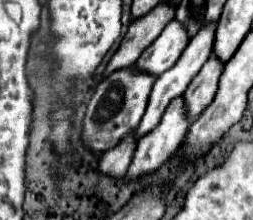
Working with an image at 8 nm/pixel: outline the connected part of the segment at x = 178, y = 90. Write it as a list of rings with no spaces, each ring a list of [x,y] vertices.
[[[209,25],[209,29],[201,29],[201,33],[197,33],[197,37],[193,37],[193,41],[189,41],[189,45],[185,47],[185,51],[181,53],[179,61],[165,73],[161,73],[157,79],[155,79],[155,85],[151,89],[151,95],[149,95],[149,103],[147,103],[147,111],[141,119],[141,123],[135,127],[135,141],[139,141],[141,137],[149,135],[159,123],[161,123],[161,117],[167,109],[167,105],[175,99],[175,97],[181,97],[187,89],[187,85],[191,83],[191,79],[195,77],[195,73],[205,65],[205,61],[211,57],[211,51],[213,51],[213,37],[215,37],[215,25]]]

